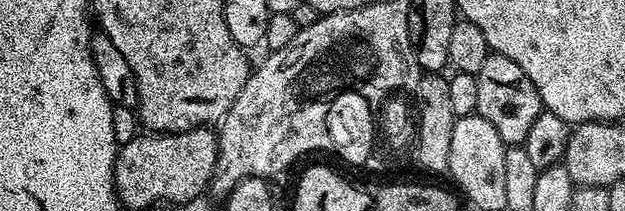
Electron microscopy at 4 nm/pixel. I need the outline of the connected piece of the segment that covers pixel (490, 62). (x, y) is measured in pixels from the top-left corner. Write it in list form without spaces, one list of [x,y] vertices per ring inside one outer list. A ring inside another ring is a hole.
[[[489,53],[486,64],[482,64],[475,75],[478,84],[476,113],[494,124],[498,136],[502,136],[506,144],[522,144],[534,120],[542,113],[540,97],[534,84],[530,84],[530,76],[526,76],[526,72],[522,72],[514,60],[494,53]]]

